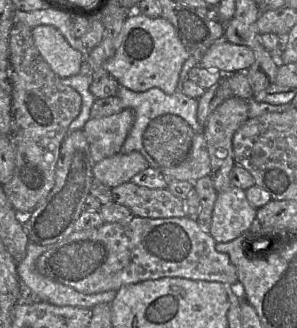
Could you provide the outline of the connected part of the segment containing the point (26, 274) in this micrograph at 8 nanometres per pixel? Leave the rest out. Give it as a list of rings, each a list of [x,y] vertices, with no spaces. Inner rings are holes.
[[[28,243],[24,259],[17,264],[17,274],[23,288],[27,289],[42,302],[48,302],[57,306],[91,309],[101,303],[112,303],[116,297],[116,291],[110,290],[97,294],[84,294],[39,274],[36,270],[36,261],[46,250],[47,247],[45,246]]]

